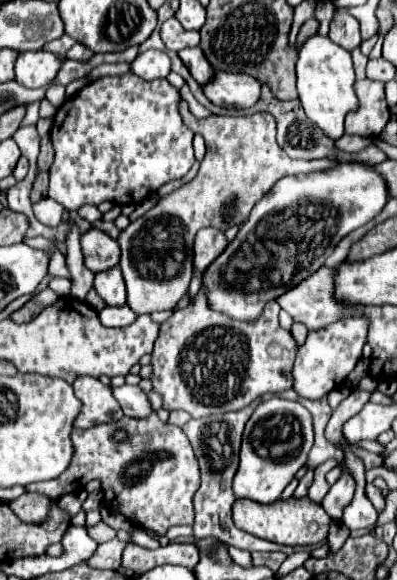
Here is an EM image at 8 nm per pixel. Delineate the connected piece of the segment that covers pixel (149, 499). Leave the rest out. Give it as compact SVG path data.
M156 413L146 419L122 417L120 421L96 425L92 429L74 429L70 435L74 457L70 467L56 479L26 485L26 491L44 493L58 499L66 493L84 489L92 479L102 483L106 507L122 513L132 525L148 529L158 537L174 525L192 525L192 497L200 485L200 465L186 433L170 423L160 423Z

